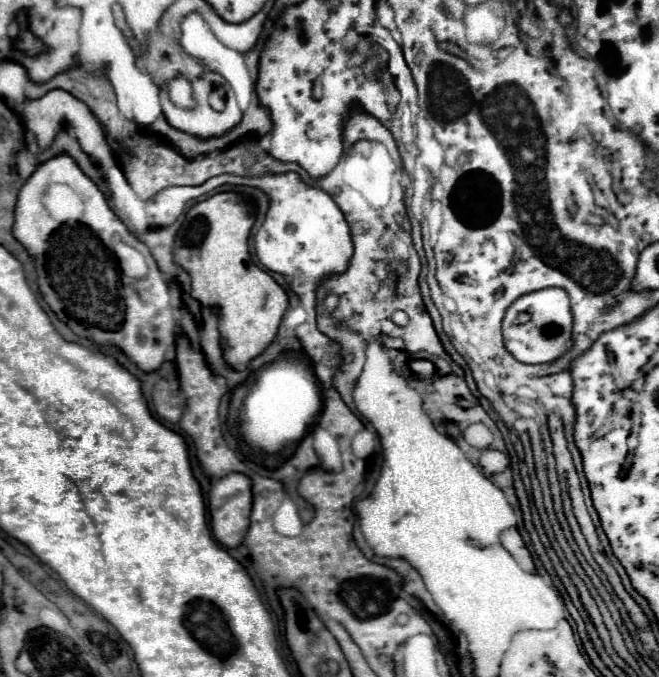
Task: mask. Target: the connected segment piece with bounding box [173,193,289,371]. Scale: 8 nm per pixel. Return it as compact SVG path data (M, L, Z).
M217 193L187 211L173 249L175 263L191 275L191 297L203 307L217 309L223 359L235 371L247 369L273 343L289 307L287 293L249 257L247 239L253 221L239 195Z

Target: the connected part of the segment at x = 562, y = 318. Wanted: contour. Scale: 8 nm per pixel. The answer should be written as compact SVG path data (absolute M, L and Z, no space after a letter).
M551 287L521 295L511 303L503 317L503 343L521 363L551 363L571 347L571 309L563 289Z

